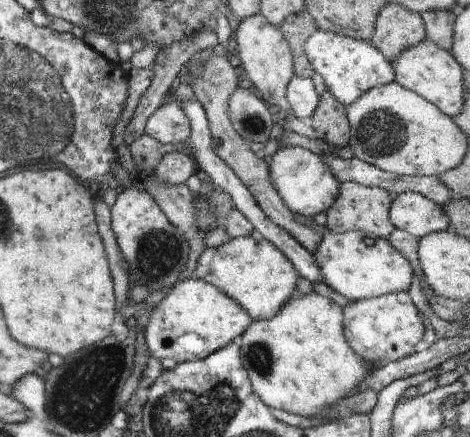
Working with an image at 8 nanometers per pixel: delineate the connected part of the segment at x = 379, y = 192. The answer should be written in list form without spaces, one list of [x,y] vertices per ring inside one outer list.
[[[343,181],[339,184],[339,194],[331,208],[327,210],[327,231],[344,233],[349,230],[360,230],[388,240],[394,226],[390,219],[390,206],[392,200],[387,190],[379,187],[363,186],[351,181]]]

